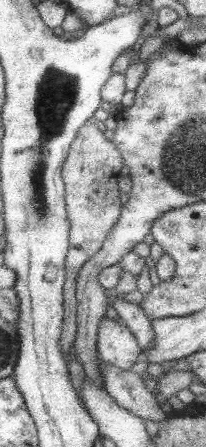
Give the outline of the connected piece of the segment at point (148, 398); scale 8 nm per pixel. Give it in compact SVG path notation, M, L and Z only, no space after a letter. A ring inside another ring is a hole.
M101 357L101 369L105 372L105 387L117 402L127 408L130 412L145 420L152 420L165 424L170 420L171 413L165 412L163 406L156 400L155 394L149 390L145 376L133 372L133 370L123 370L105 362Z

